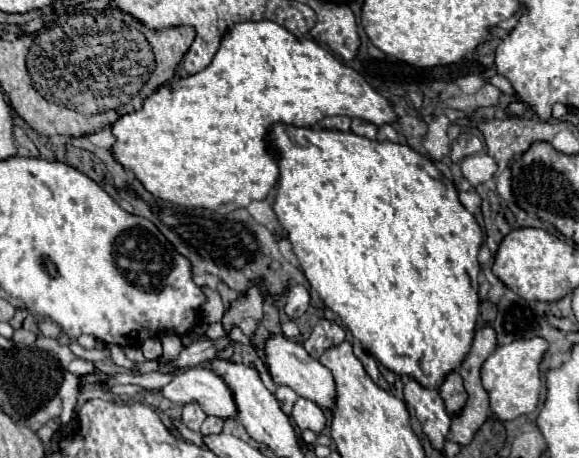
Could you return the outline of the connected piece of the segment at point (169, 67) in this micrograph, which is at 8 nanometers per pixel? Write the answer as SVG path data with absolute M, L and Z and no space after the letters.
M135 21L135 27L147 37L147 41L153 45L153 53L155 53L153 77L149 77L149 81L141 89L141 93L145 93L145 97L147 97L159 85L167 83L173 77L183 53L189 49L189 45L195 39L195 29L181 25L181 27L169 27L169 29L153 31L153 29L143 27L137 21Z

